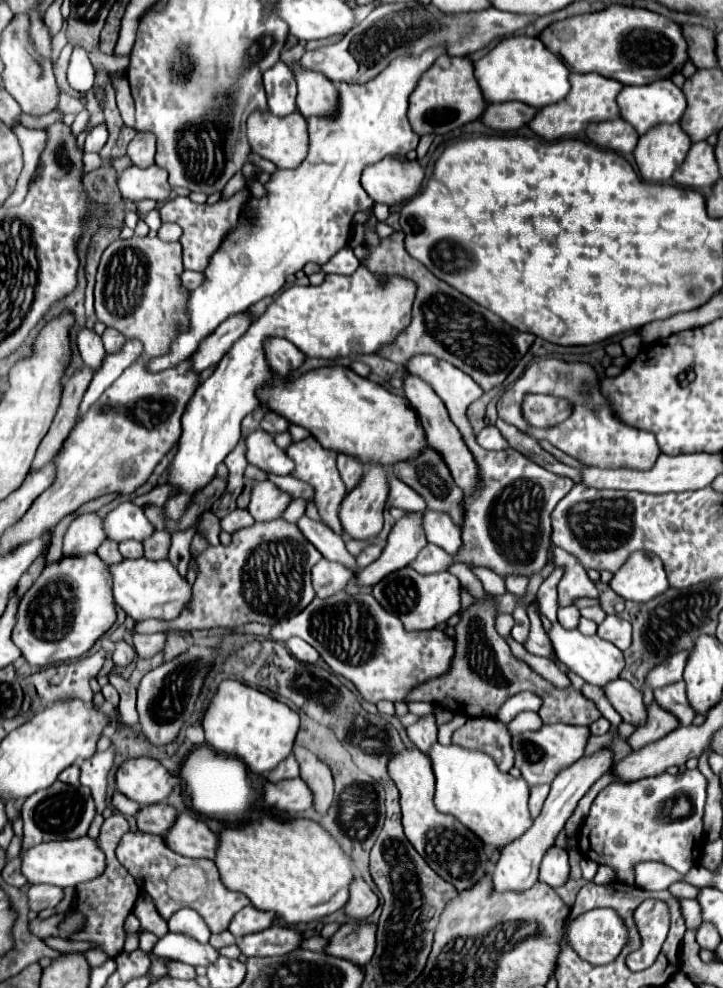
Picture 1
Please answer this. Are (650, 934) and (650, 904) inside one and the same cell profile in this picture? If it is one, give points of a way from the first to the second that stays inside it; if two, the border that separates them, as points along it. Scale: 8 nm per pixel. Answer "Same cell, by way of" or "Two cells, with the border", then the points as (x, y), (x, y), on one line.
Same cell, by way of (644, 930), (641, 916)

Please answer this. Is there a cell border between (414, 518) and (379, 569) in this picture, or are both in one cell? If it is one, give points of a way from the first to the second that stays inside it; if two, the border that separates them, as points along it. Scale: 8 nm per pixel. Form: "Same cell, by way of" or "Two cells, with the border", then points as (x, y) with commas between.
Same cell, by way of (406, 547)

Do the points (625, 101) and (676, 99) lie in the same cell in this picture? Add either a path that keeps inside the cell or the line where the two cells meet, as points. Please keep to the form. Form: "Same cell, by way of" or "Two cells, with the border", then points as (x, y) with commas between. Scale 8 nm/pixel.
Same cell, by way of (650, 102), (665, 100)

